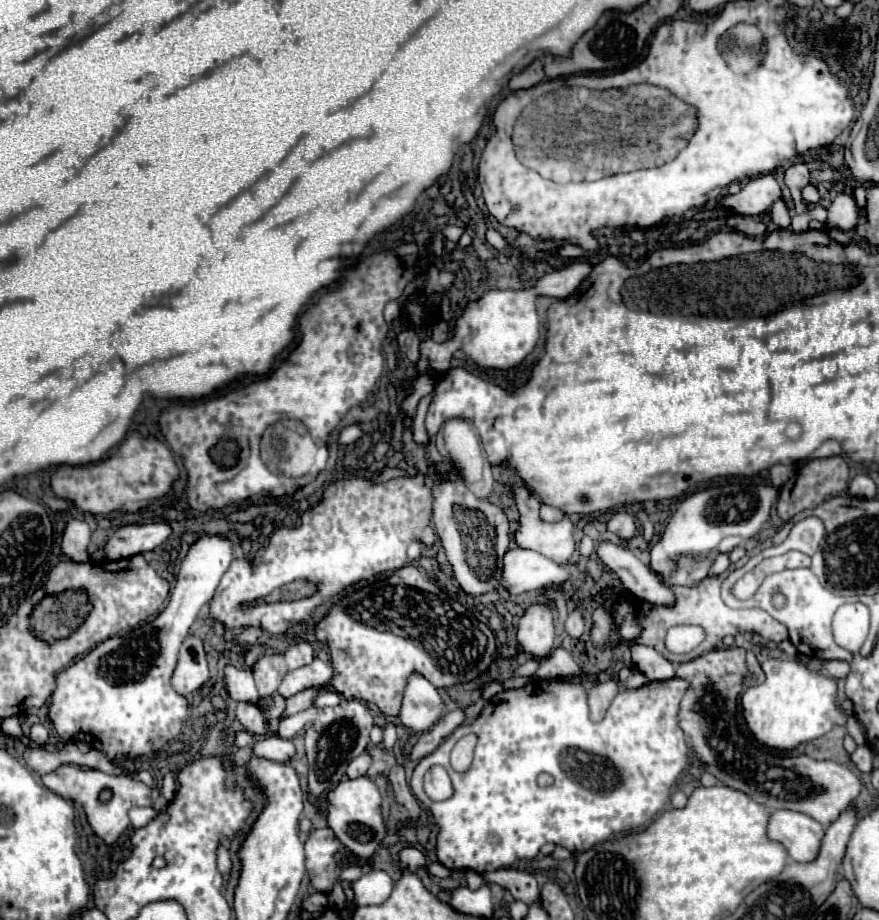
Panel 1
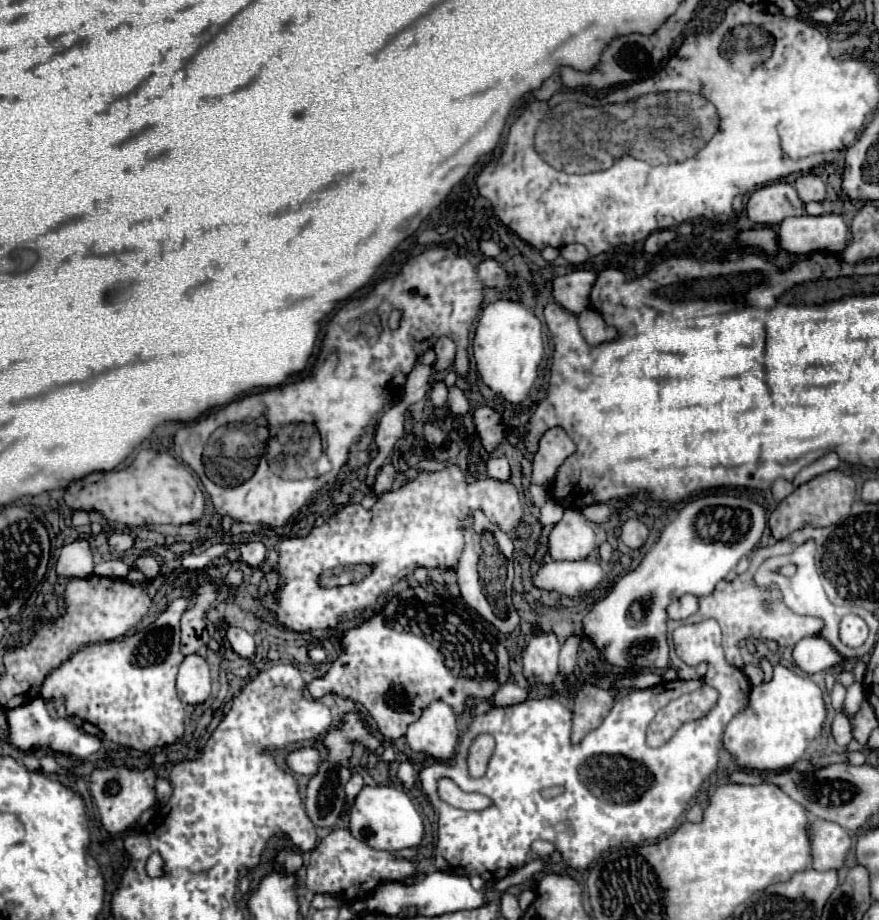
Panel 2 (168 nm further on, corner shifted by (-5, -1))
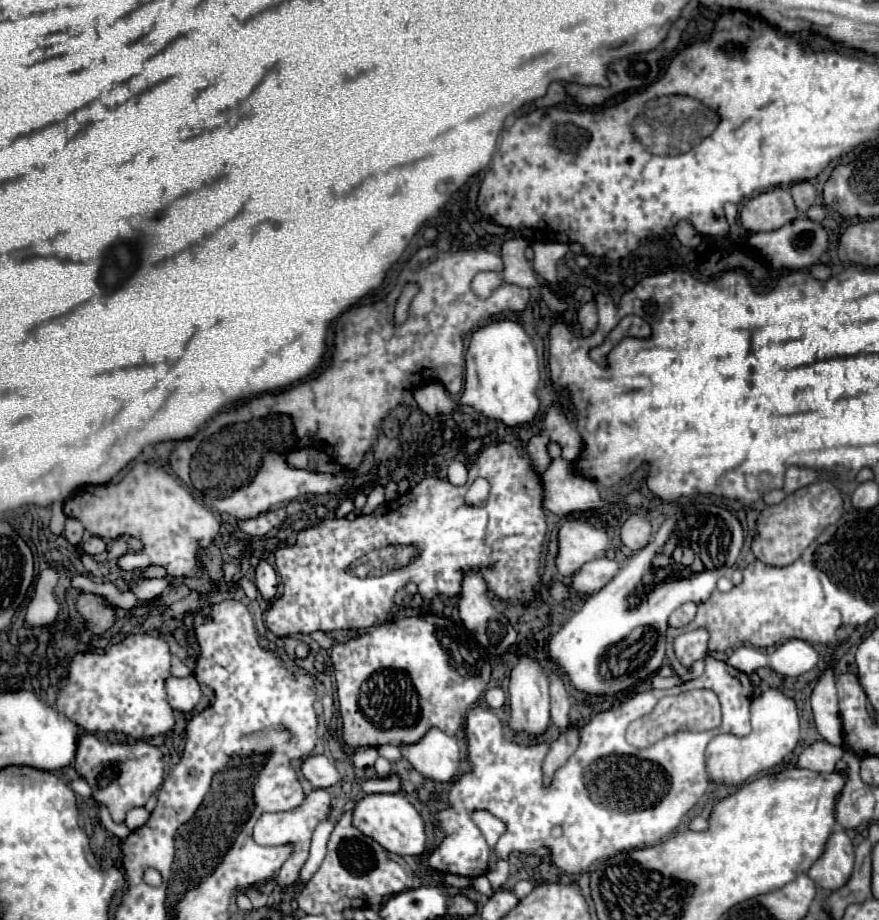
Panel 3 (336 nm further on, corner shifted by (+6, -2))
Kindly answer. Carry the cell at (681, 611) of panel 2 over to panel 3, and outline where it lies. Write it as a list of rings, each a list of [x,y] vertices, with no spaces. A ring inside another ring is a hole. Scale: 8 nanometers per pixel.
[[[687,602],[687,604],[679,606],[679,608],[669,616],[669,626],[673,626],[673,628],[683,628],[685,624],[689,624],[689,622],[693,620],[695,612],[697,612],[697,604],[693,604],[693,602]]]

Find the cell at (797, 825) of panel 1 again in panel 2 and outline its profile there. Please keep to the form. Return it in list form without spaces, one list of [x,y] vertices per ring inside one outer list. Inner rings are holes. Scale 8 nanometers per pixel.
[[[816,819],[810,823],[810,837],[812,837],[812,867],[816,871],[830,871],[842,869],[846,855],[852,847],[852,839],[844,827],[838,823]]]

